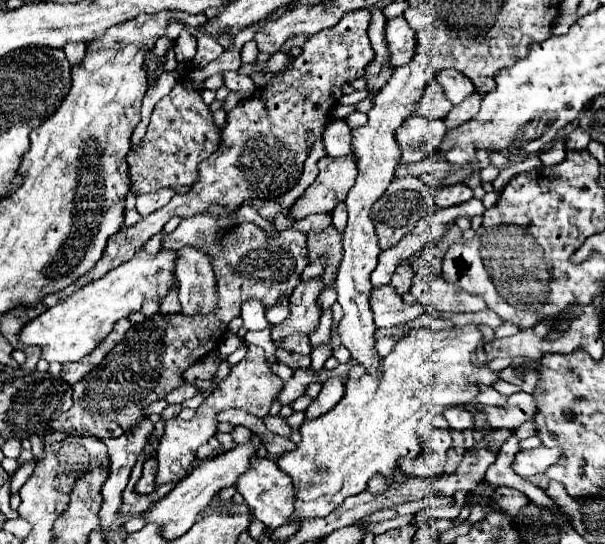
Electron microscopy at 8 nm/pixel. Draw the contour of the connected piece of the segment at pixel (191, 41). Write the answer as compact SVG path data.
M183 30L176 40L175 55L179 63L191 61L197 51L197 40L187 30Z

